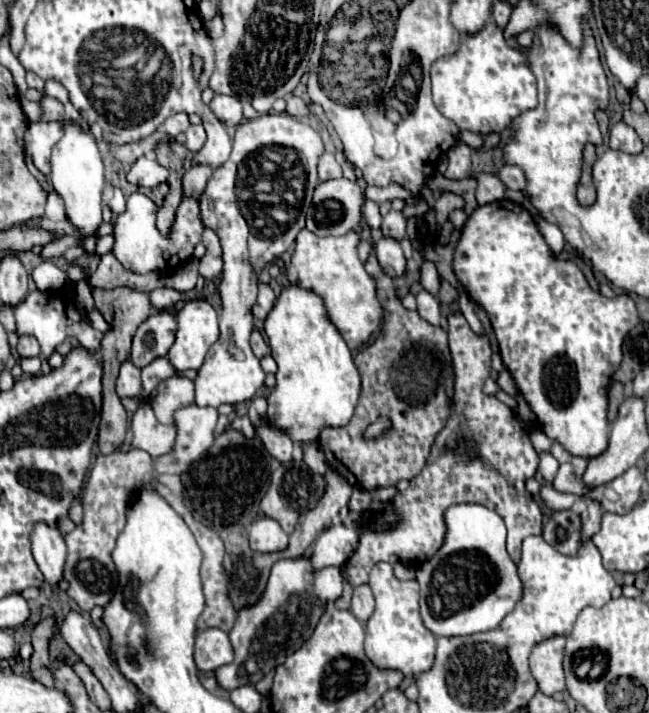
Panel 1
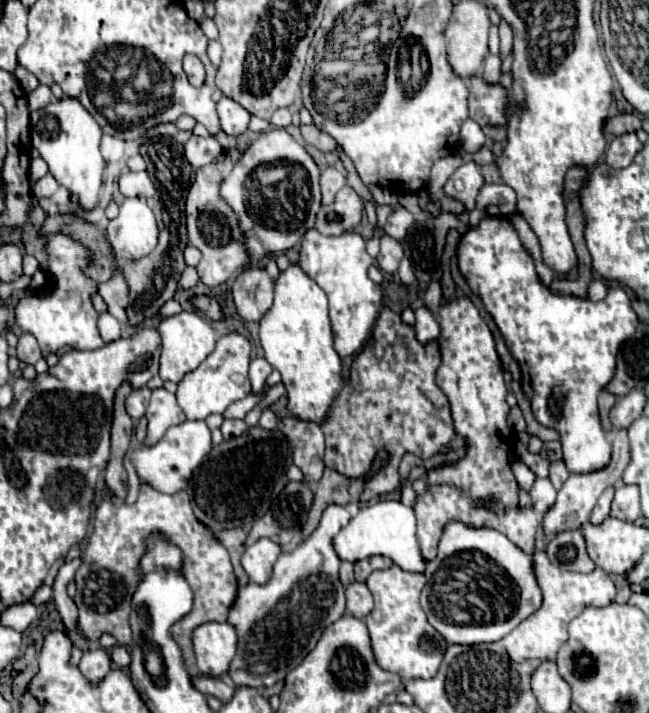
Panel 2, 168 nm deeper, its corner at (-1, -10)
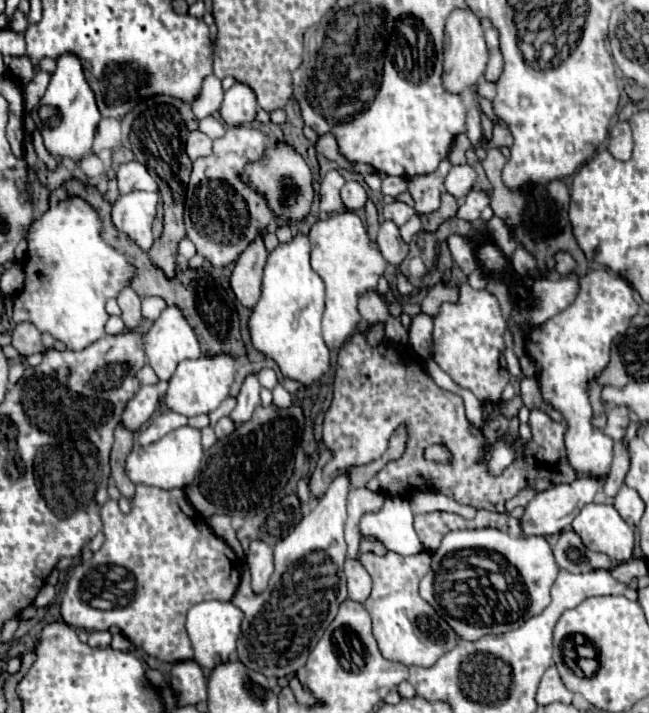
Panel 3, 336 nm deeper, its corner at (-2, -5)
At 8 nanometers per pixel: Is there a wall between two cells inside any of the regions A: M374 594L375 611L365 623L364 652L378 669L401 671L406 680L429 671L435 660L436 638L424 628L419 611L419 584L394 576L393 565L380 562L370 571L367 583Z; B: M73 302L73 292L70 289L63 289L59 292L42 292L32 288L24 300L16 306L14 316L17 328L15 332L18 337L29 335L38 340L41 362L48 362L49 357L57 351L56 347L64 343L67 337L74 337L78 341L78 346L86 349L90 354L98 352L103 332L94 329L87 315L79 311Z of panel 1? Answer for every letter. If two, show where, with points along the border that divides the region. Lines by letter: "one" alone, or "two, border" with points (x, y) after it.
A: one
B: one

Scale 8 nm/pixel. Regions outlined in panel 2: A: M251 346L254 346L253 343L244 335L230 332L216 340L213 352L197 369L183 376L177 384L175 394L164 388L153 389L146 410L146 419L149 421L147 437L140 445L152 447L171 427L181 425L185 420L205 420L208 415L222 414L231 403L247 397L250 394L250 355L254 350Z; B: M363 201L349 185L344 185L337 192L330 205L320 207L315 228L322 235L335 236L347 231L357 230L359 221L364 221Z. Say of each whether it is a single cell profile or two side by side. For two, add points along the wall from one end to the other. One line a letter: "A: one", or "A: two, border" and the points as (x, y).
A: two, border (175, 394), (176, 402), (186, 419)
B: one

